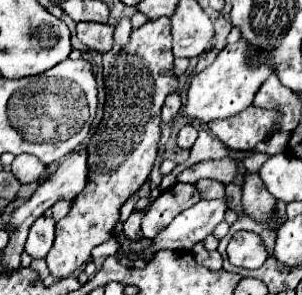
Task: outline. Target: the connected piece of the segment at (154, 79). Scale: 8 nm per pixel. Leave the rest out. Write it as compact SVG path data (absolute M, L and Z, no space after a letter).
M162 16L158 20L150 20L140 28L134 28L130 34L130 42L120 46L114 44L110 52L102 54L102 66L104 66L104 88L106 88L106 104L104 104L104 116L92 134L88 142L88 182L86 188L74 198L74 204L70 212L56 222L56 240L52 250L46 256L48 270L54 278L66 278L72 276L74 270L78 270L86 260L90 260L90 252L94 246L106 242L116 228L116 222L120 218L120 208L128 198L132 198L140 186L146 182L158 150L160 140L160 108L168 94L176 92L178 78L172 74L173 68L172 36L170 19Z

